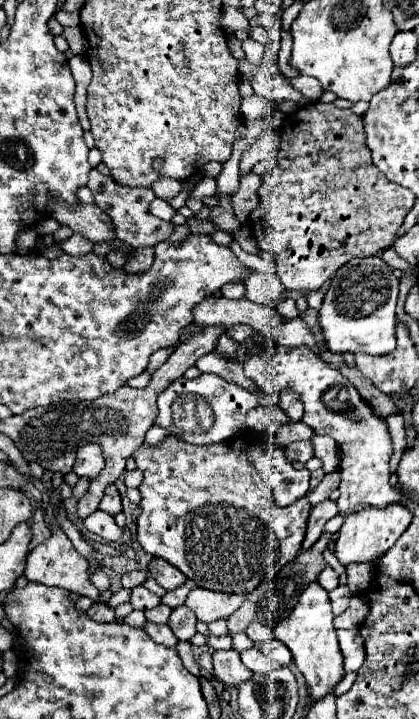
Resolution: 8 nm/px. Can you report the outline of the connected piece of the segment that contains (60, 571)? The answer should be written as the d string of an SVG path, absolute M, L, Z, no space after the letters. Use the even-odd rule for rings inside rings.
M49 505L47 509L47 517L49 517L49 523L53 525L53 535L37 545L29 557L27 557L27 565L25 565L25 577L29 581L37 581L37 583L43 583L43 585L53 585L53 587L61 587L61 589L67 589L67 591L73 591L73 593L79 593L79 595L87 595L91 597L93 601L99 601L101 599L101 591L97 591L91 581L87 579L87 559L83 555L79 555L75 551L75 547L71 545L71 541L67 539L67 535L61 531L59 523L55 521L53 517L53 507Z

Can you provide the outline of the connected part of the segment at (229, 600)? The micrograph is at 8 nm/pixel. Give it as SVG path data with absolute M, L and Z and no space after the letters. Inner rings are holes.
M195 587L185 605L197 615L199 621L211 623L217 619L227 619L231 613L235 613L245 595L229 595L229 593L217 593L217 591L207 591L201 587Z

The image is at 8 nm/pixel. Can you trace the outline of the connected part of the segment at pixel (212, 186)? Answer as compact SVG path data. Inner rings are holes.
M205 177L199 181L199 185L195 187L195 191L191 193L191 199L203 199L203 197L211 197L217 191L217 177Z

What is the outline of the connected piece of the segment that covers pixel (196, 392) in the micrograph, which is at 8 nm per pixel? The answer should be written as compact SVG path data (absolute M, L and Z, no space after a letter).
M199 375L197 379L185 379L179 377L169 385L169 389L161 391L157 395L157 405L159 405L159 415L155 419L155 425L165 427L167 433L181 437L187 443L193 445L211 445L211 443L221 443L225 439L233 439L245 431L245 415L249 409L257 405L277 405L279 395L277 393L255 393L247 391L243 387L237 387L237 383L229 383L227 379L221 379L219 375Z

